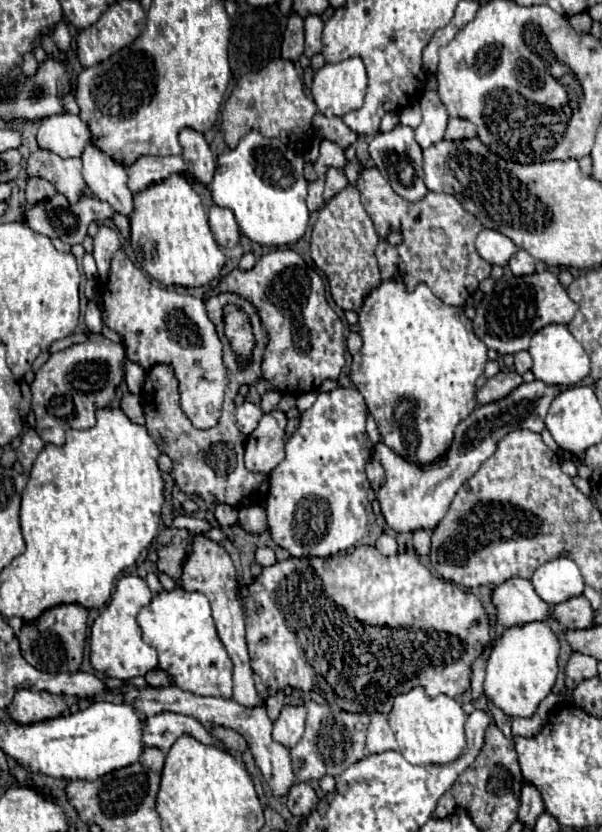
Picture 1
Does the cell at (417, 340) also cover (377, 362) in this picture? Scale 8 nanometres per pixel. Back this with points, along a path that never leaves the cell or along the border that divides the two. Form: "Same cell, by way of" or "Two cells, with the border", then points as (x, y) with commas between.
Same cell, by way of (396, 367)

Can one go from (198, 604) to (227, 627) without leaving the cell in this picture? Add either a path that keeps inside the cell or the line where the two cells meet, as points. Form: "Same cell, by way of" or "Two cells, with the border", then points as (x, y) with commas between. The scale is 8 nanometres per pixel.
Two cells, with the border (178, 585), (182, 589), (187, 589), (191, 592), (203, 593), (210, 602), (211, 614), (218, 637), (224, 644), (233, 665), (232, 698)

